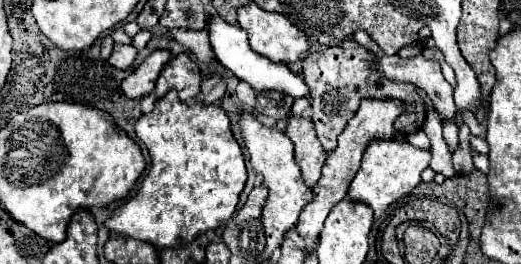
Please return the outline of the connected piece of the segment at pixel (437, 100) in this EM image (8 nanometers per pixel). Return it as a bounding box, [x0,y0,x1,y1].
[379,55,455,121]

